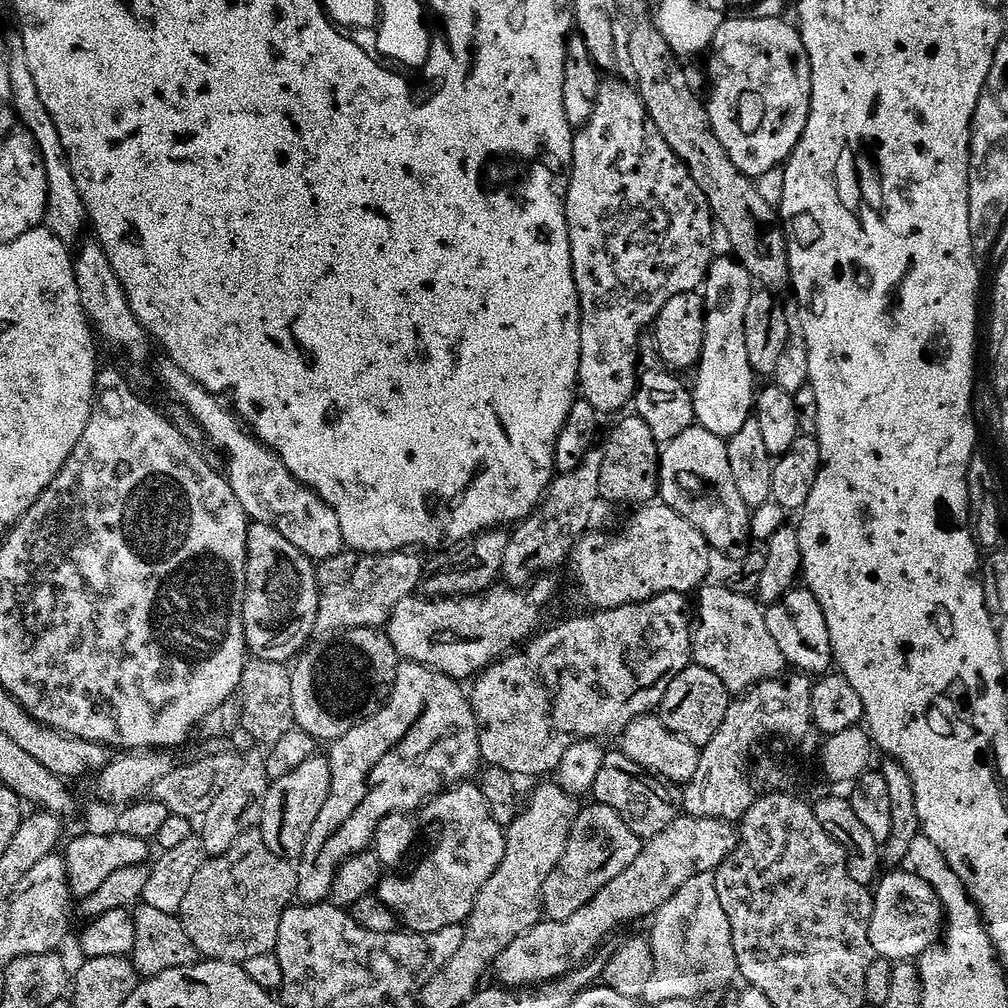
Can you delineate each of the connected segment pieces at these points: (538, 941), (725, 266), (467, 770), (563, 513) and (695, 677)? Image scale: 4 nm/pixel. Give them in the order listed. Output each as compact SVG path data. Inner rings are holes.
M677 814L666 830L658 830L658 834L641 843L638 858L634 858L622 874L614 874L614 878L610 878L586 906L578 906L570 918L541 919L530 930L518 934L518 938L498 954L491 971L496 972L501 985L512 990L565 976L589 959L615 928L643 916L651 917L678 890L678 886L696 872L715 872L726 854L734 850L737 839L737 829L729 821Z
M731 255L716 256L704 275L704 349L695 369L696 385L691 385L695 423L711 433L727 438L742 427L744 412L744 311L754 281L739 260Z
M401 659L396 665L392 693L372 716L360 720L346 734L331 741L326 755L330 766L330 794L310 826L306 846L295 861L296 895L301 904L319 904L329 899L332 880L347 856L365 851L376 834L378 822L391 812L411 812L445 788L467 781L481 767L474 710L469 693L461 681L425 664Z
M592 448L582 463L574 470L553 475L552 482L540 498L540 503L525 520L519 521L508 532L506 554L502 557L500 576L503 583L513 588L523 588L538 576L551 573L572 555L572 547L589 531L592 511L598 505L598 470L602 470L602 450Z
M689 662L681 672L670 678L666 694L662 694L660 699L658 715L666 730L686 738L691 744L703 746L710 742L710 738L714 738L714 730L722 726L729 699L729 690L722 686L722 678L718 678L718 674Z

